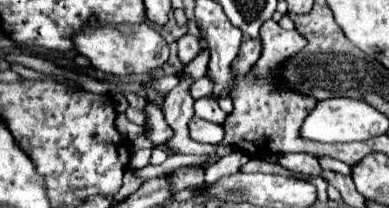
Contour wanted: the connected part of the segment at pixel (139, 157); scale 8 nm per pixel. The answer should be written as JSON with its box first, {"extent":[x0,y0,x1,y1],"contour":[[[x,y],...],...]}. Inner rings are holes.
{"extent":[130,149,150,169],"contour":[[[140,149],[140,151],[136,151],[136,153],[132,155],[130,165],[132,165],[134,169],[142,169],[142,167],[150,165],[150,149]]]}

